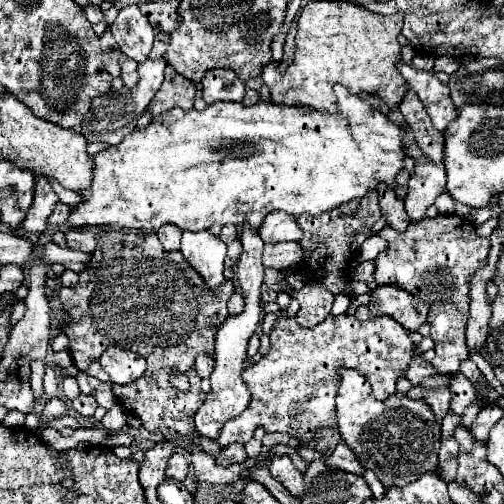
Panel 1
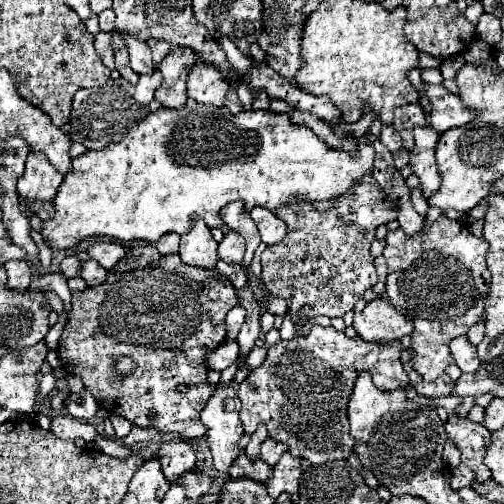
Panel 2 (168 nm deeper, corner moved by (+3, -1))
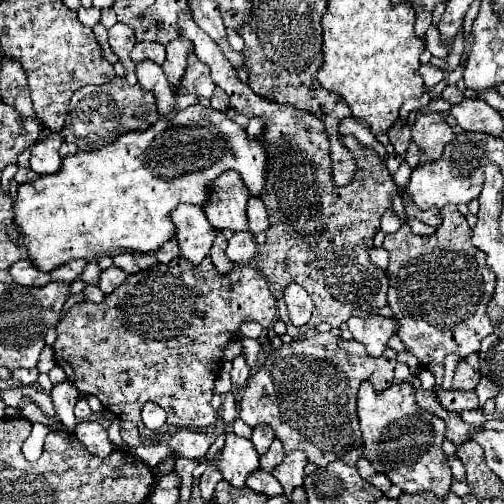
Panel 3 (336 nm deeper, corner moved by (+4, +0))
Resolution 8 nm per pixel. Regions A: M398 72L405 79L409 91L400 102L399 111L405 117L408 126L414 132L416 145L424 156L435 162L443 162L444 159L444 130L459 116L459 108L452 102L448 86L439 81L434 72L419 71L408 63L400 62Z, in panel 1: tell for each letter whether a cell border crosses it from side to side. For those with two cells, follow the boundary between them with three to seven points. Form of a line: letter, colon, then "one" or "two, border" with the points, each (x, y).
A: two, border (409, 89), (422, 103), (433, 126), (442, 132)

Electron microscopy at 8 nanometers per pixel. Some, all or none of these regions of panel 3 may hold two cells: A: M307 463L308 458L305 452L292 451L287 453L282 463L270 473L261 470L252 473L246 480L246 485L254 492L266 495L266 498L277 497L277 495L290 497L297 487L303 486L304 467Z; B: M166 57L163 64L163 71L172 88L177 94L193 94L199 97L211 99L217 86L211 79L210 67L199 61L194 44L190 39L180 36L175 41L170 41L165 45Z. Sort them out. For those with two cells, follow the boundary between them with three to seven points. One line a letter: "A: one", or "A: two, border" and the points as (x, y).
A: two, border (271, 471), (271, 474), (279, 482), (285, 494)
B: two, border (195, 53), (192, 53), (186, 59), (184, 72), (175, 88)

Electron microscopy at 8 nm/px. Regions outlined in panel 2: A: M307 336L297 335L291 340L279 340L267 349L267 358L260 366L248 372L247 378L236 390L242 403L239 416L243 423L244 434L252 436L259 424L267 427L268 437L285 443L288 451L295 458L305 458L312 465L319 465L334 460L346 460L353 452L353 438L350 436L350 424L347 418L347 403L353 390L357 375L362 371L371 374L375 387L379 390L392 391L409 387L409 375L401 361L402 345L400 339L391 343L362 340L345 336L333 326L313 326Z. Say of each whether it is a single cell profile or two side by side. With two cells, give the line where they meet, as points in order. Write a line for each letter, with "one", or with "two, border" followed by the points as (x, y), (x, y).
A: one

